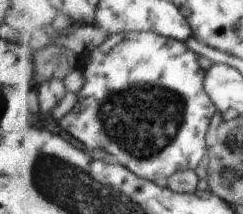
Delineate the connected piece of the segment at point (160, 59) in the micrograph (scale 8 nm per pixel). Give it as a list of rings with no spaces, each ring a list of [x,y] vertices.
[[[136,31],[108,35],[101,45],[93,47],[89,51],[87,65],[82,72],[85,83],[76,94],[76,106],[65,114],[58,123],[62,124],[62,128],[71,136],[82,142],[86,146],[86,150],[89,147],[101,148],[107,152],[107,156],[111,160],[127,166],[140,177],[158,183],[166,183],[170,177],[180,171],[197,170],[200,162],[204,160],[204,156],[208,156],[206,150],[209,150],[209,148],[208,144],[206,144],[206,135],[210,128],[210,122],[212,122],[212,116],[216,114],[217,106],[205,89],[206,73],[207,71],[203,70],[200,62],[198,62],[198,54],[185,41],[168,38],[154,31]]]

